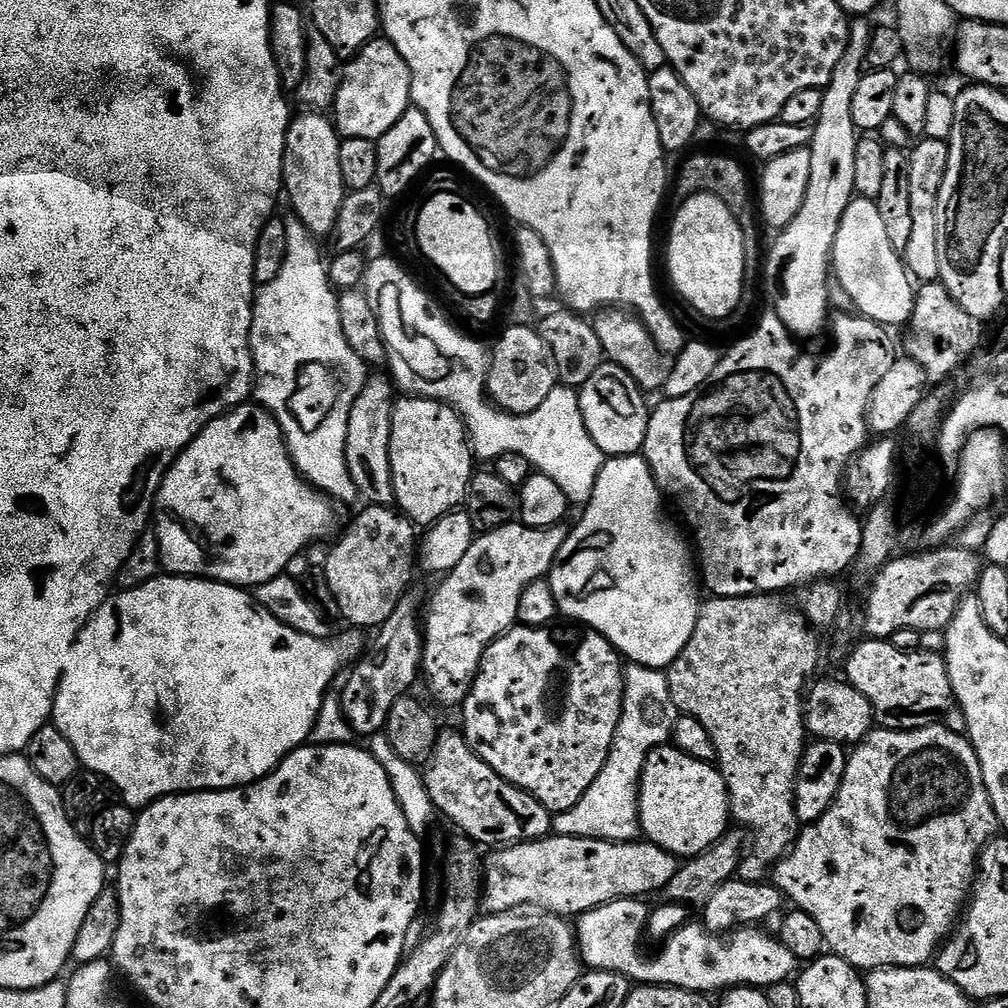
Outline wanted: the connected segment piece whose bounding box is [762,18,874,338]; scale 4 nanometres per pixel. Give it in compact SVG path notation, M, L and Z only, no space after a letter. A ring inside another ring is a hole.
M856 18L851 21L850 31L848 34L848 45L846 50L842 50L842 58L838 62L838 66L834 66L834 74L830 74L830 82L823 88L824 97L822 98L822 110L819 116L814 121L814 132L811 142L812 153L810 154L810 186L806 186L806 198L802 204L802 210L794 217L792 221L784 227L779 233L780 236L772 244L772 249L767 249L766 252L766 267L763 269L762 276L766 281L768 280L768 296L772 299L770 304L771 311L778 314L778 318L782 318L782 322L787 326L789 332L792 333L793 337L801 338L800 336L812 336L820 327L825 327L826 321L830 316L830 305L828 303L828 281L830 279L830 261L832 259L832 247L836 241L836 235L838 234L838 226L842 222L842 214L846 214L846 210L850 206L850 202L856 196L856 187L854 186L854 150L856 149L856 141L858 139L858 129L854 126L854 114L850 110L850 106L854 102L854 94L858 91L858 82L862 82L864 73L866 71L864 67L864 59L866 58L866 50L870 46L870 38L874 31L873 25L868 25L869 21L864 18Z

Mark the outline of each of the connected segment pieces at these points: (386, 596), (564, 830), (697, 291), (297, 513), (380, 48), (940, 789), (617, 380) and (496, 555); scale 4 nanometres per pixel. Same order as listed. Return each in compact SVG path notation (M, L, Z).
M368 506L365 507L365 512L360 512L352 520L352 525L345 530L340 536L340 541L333 546L328 552L328 557L324 560L324 569L322 569L322 575L324 580L330 586L330 594L334 594L336 599L336 610L341 617L345 616L349 620L351 627L356 630L375 630L379 628L382 622L386 622L386 618L390 618L390 614L394 614L394 606L398 606L398 602L404 596L405 592L409 591L410 585L408 584L412 580L412 564L414 568L414 561L418 556L418 532L414 527L411 520L407 516L401 514L395 507L392 506Z
M629 663L624 669L622 714L606 766L602 766L602 774L594 778L590 790L582 794L579 802L555 817L555 835L613 842L635 841L641 835L640 775L648 755L669 743L673 723L674 709L667 675L659 668Z
M703 192L697 196L689 196L683 201L684 204L676 212L676 217L672 220L672 233L668 236L668 272L672 275L672 284L680 291L680 296L692 308L697 308L704 316L709 316L712 320L724 320L740 304L740 299L744 296L746 281L744 279L744 235L734 218L734 214L728 207L722 203L716 196L711 196Z
M245 402L238 408L231 409L216 420L210 420L195 440L177 456L164 481L160 483L160 490L156 493L154 505L154 528L156 524L155 547L158 549L158 560L165 573L174 576L191 576L193 578L207 578L219 580L222 584L235 584L237 586L255 586L262 582L270 582L274 577L281 575L284 568L303 548L311 546L315 540L328 536L332 532L332 523L336 516L332 513L333 501L325 496L319 488L312 487L300 471L294 466L292 455L288 453L288 443L284 441L282 430L275 418L255 402Z
M377 38L351 57L339 75L340 85L334 105L334 123L344 138L366 138L379 142L406 114L412 104L412 75L406 58L386 38Z
M937 722L928 728L919 728L913 732L869 732L866 739L851 749L838 798L830 806L830 810L826 810L826 814L822 814L818 822L807 825L797 835L788 855L774 869L774 880L781 893L787 899L789 896L799 911L810 914L810 918L814 918L814 922L818 922L818 927L822 929L825 945L858 970L918 968L927 965L957 927L962 909L970 896L972 881L976 875L976 861L988 841L997 835L994 806L990 802L990 794L986 794L986 782L982 782L982 766L978 762L978 754L967 735L960 733L959 736L958 733L943 728L944 726L943 723Z
M615 366L600 367L597 372L590 374L590 378L586 378L578 395L582 422L586 422L590 438L598 450L604 452L605 457L635 456L643 449L650 408L649 405L644 405L645 397L630 387L623 370Z
M509 522L503 524L500 528L495 528L489 532L479 533L473 539L470 550L466 550L466 555L462 558L462 562L458 562L458 566L454 566L454 570L447 573L443 577L444 580L436 588L436 593L433 594L429 600L426 600L426 611L422 616L422 627L424 630L424 656L422 659L422 680L428 683L428 688L432 691L432 696L440 704L456 704L456 706L463 705L465 698L468 697L468 692L472 689L472 677L475 676L478 669L480 669L480 659L483 658L485 650L488 645L495 642L495 640L503 636L509 628L517 623L516 615L518 614L518 598L522 596L522 590L526 586L530 586L530 582L535 580L543 580L548 575L548 571L552 568L554 558L558 554L558 550L562 546L566 532L563 527L557 526L555 528L528 528L525 524L519 522Z

